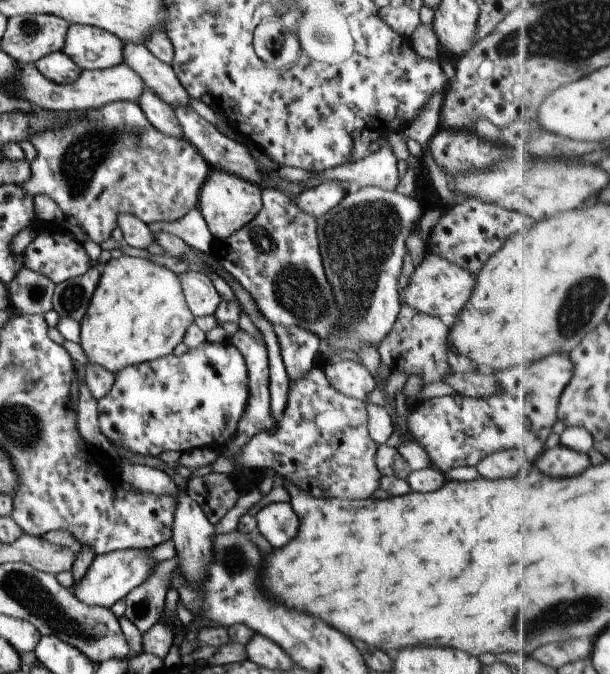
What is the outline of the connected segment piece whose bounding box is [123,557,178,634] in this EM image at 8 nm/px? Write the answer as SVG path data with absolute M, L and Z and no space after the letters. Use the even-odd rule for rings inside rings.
M176 557L156 562L152 574L148 574L140 586L132 588L123 598L126 603L125 616L141 634L148 632L160 620L165 608L166 592L171 586L170 576L177 565Z

